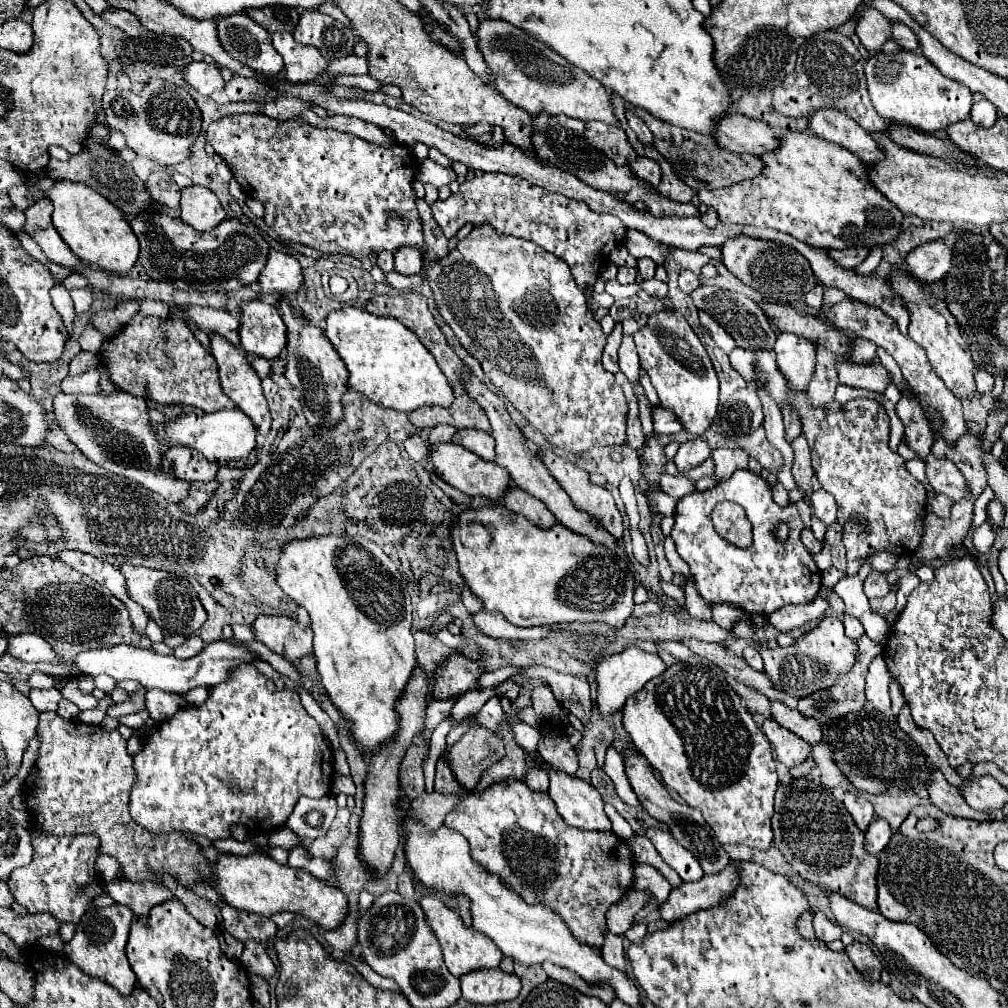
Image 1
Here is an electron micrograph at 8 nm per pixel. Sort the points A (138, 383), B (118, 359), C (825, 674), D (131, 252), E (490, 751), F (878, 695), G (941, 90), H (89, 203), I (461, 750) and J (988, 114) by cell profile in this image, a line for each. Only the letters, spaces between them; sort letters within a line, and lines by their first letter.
A B
C
D H
E I
F
G
J

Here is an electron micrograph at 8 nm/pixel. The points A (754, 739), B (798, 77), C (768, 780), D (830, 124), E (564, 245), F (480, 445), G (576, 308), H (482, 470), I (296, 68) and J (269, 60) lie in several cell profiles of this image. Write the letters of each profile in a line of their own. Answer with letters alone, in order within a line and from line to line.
A C
B
D
E
F
G
H
I
J

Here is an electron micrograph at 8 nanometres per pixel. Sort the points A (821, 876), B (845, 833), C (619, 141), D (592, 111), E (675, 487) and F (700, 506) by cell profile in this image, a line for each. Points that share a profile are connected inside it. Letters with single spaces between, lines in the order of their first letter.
A B
C
D
E
F

